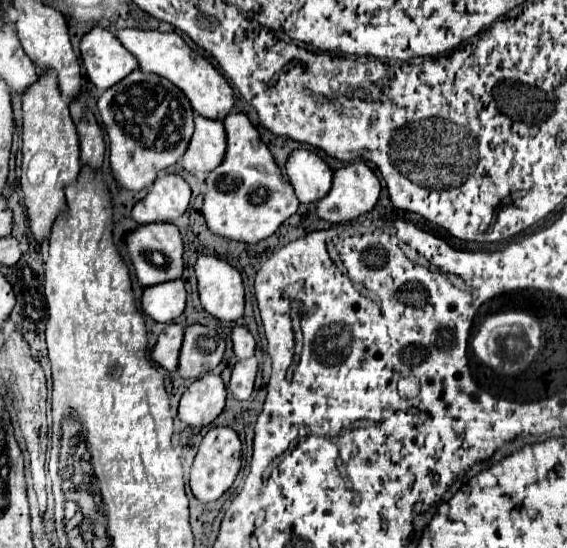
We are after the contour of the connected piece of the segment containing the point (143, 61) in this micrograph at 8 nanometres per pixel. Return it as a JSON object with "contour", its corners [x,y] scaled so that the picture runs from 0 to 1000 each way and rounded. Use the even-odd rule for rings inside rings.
{"contour":[[[213,53],[206,57],[206,71],[213,82],[231,93],[252,133],[273,133],[298,144],[312,155],[326,177],[333,181],[344,206],[369,214],[369,217],[397,217],[397,210],[411,199],[411,166],[397,141],[351,97],[344,97],[330,78],[309,60],[284,60],[284,57],[252,57],[252,53]]]}

